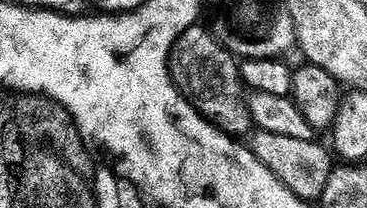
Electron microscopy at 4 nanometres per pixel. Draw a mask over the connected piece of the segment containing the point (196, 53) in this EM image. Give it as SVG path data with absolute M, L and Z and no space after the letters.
M196 23L190 25L184 33L178 34L175 45L171 48L169 68L175 88L182 93L183 98L202 115L210 125L215 125L221 132L232 139L243 139L252 132L251 102L245 92L243 80L239 78L240 62L232 53L223 47L223 44L211 33L210 28Z

